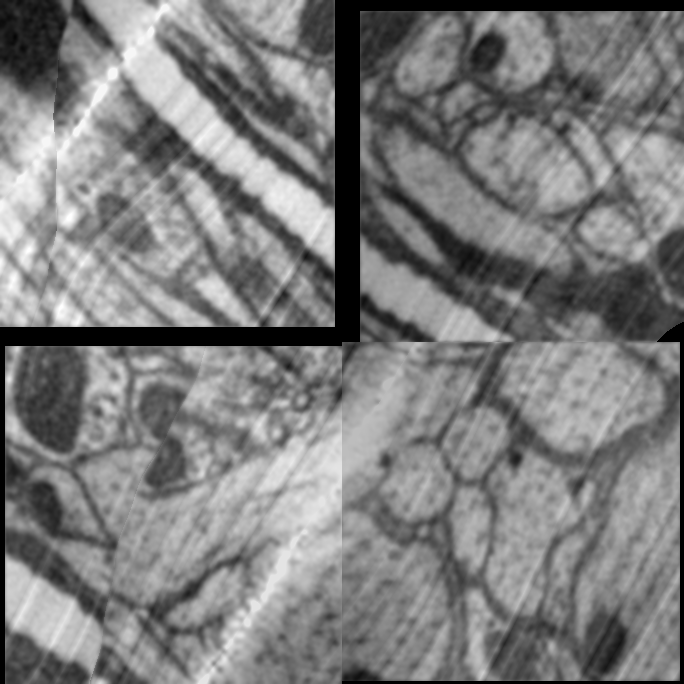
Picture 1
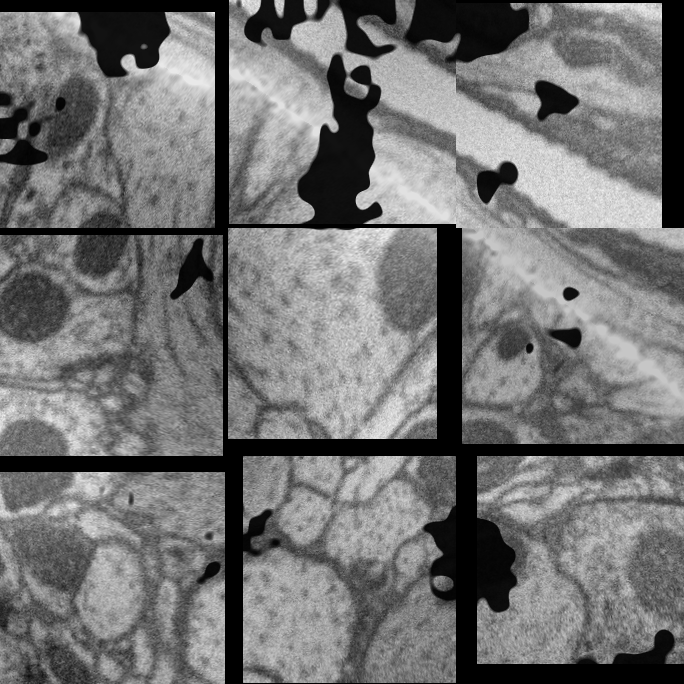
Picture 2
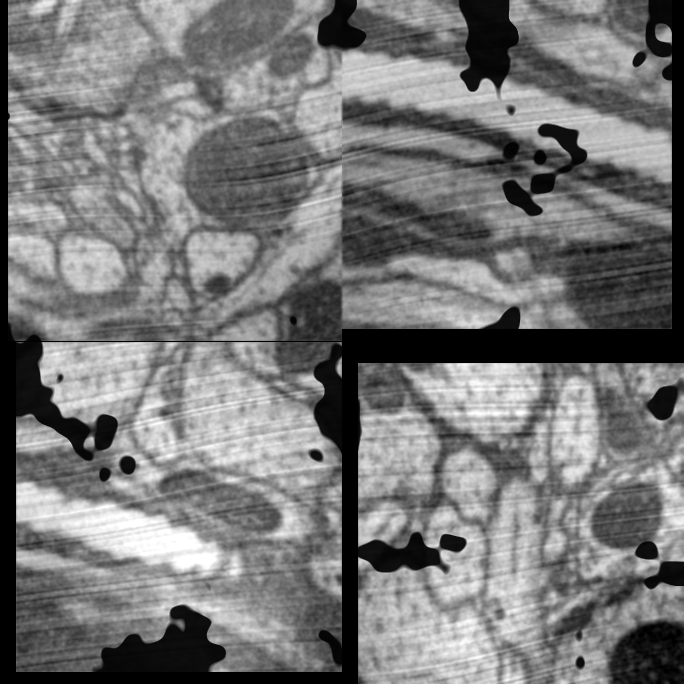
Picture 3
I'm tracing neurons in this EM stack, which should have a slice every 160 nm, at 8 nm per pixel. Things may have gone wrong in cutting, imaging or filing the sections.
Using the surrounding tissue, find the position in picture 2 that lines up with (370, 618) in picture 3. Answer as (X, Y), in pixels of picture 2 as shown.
(364, 361)

